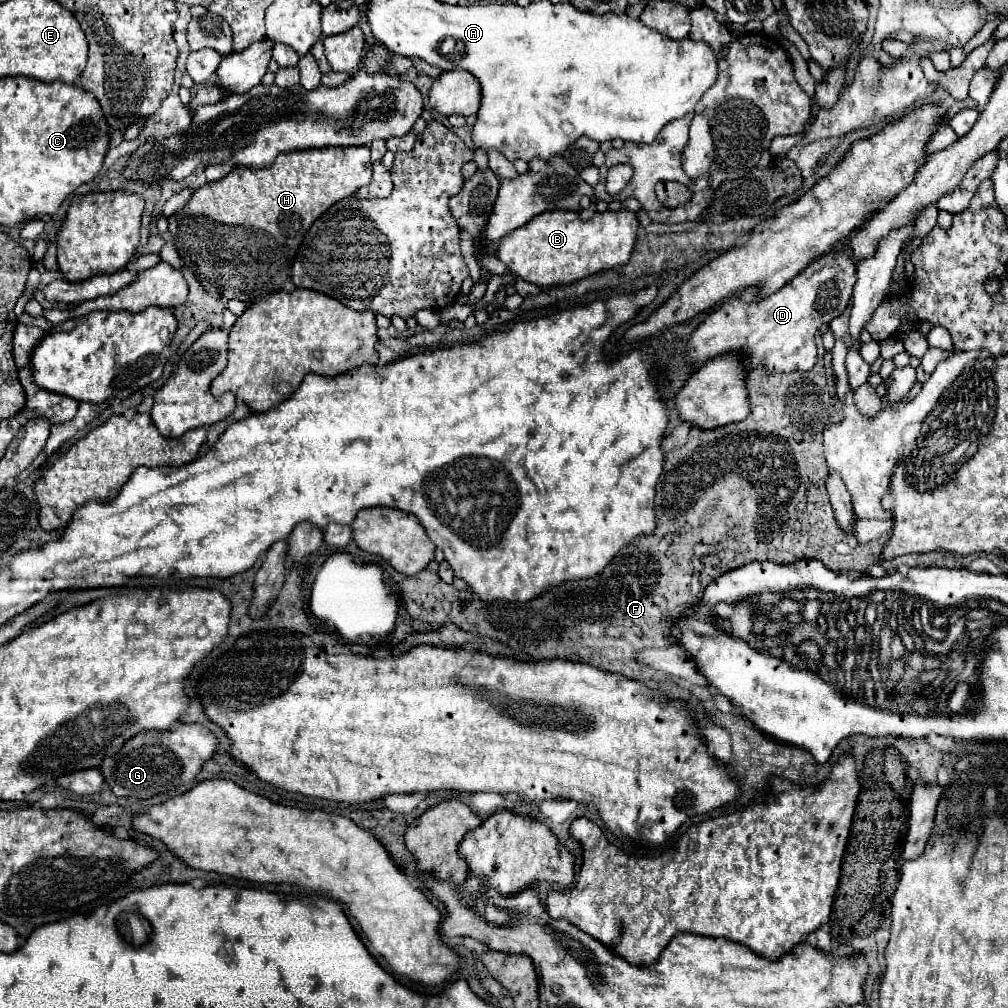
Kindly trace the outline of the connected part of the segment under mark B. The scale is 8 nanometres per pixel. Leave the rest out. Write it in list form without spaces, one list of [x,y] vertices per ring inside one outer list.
[[[553,210],[535,216],[523,228],[499,240],[497,258],[509,272],[535,286],[571,284],[591,274],[627,264],[633,252],[639,220],[635,212],[597,212],[591,220],[581,220],[577,212]]]

